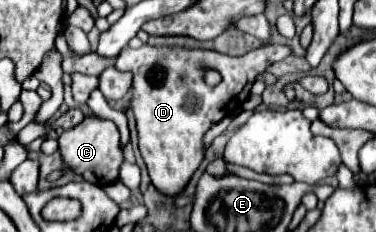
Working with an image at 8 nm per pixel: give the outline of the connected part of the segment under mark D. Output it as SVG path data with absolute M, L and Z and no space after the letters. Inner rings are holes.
M264 45L242 57L230 57L208 49L182 49L182 47L150 47L140 49L124 47L116 59L120 71L134 73L134 95L132 111L136 115L140 153L148 167L152 185L166 197L176 197L184 191L194 171L204 159L202 135L224 117L240 109L248 99L250 89L260 73L264 73L272 63L282 61L290 55L284 45ZM214 69L222 75L218 87L208 87L204 83L204 73Z

